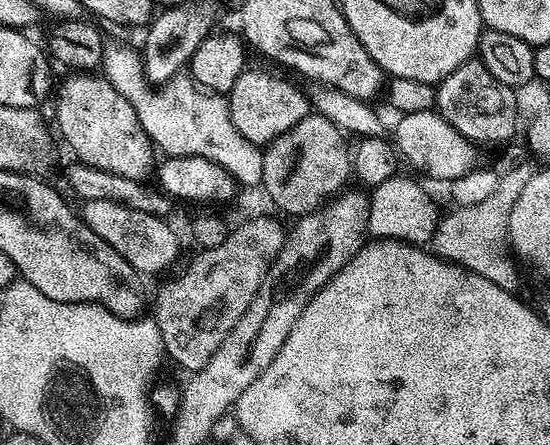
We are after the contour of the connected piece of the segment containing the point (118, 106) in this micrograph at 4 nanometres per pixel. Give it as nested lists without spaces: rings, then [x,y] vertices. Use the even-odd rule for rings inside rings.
[[[74,72],[66,77],[70,78],[64,79],[58,90],[58,107],[54,114],[58,117],[58,130],[63,140],[78,157],[75,159],[84,166],[145,179],[146,173],[149,170],[151,173],[155,165],[156,147],[148,132],[144,132],[136,108],[132,108],[104,76],[94,72]]]

